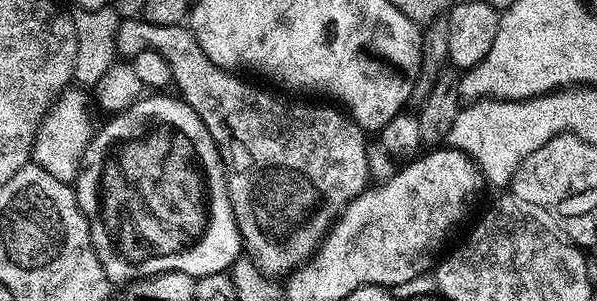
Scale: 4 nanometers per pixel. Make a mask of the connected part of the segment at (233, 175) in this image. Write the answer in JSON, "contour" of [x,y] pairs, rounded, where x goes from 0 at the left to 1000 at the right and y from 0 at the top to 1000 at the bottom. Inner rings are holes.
{"contour":[[[238,60],[226,66],[203,66],[194,90],[194,179],[201,193],[219,193],[235,173],[263,173],[271,179],[271,193],[278,193],[278,206],[285,219],[285,246],[288,249],[288,279],[293,302],[300,309],[305,329],[313,339],[325,365],[325,379],[332,379],[332,392],[338,392],[338,405],[345,419],[345,432],[352,432],[352,445],[362,475],[362,495],[369,502],[369,528],[375,535],[379,561],[379,595],[382,601],[382,654],[389,674],[392,698],[392,724],[395,748],[402,767],[402,791],[407,821],[412,827],[414,847],[420,850],[447,917],[457,924],[467,920],[467,904],[474,910],[487,907],[503,887],[528,841],[536,817],[536,801],[543,794],[549,761],[556,751],[563,721],[576,701],[576,688],[588,671],[601,638],[608,638],[618,621],[620,588],[616,581],[616,485],[618,468],[613,462],[613,442],[608,425],[598,419],[591,405],[588,385],[578,379],[568,355],[549,352],[556,359],[514,359],[509,346],[496,346],[491,359],[481,359],[472,336],[462,319],[454,319],[449,306],[441,306],[436,292],[427,292],[422,279],[414,279],[400,249],[390,246],[377,229],[367,226],[358,206],[352,206],[352,193],[345,193],[345,179],[338,166],[338,153],[332,153],[328,116],[322,106],[320,90],[308,80],[293,80],[291,86],[258,86],[251,73],[245,73]]]}

